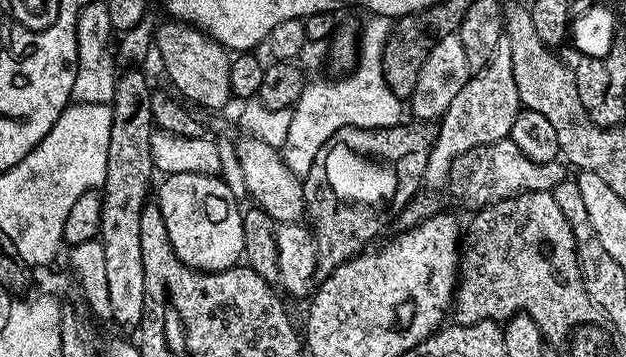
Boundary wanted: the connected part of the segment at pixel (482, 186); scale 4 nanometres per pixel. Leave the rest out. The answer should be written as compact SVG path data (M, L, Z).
M510 136L503 138L492 145L485 145L468 151L455 159L454 166L449 173L449 184L454 184L454 189L458 193L466 193L468 200L474 207L484 205L495 205L498 201L503 201L509 197L515 197L518 193L531 193L532 191L553 191L559 183L567 180L567 166L561 160L540 163L529 161L512 143Z

